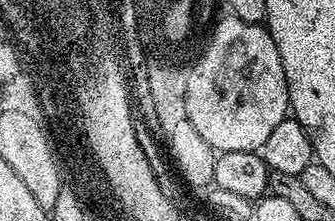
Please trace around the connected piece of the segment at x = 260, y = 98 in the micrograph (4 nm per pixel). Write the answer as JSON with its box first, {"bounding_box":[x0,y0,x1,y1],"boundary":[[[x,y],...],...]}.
{"bounding_box":[186,16,291,152],"boundary":[[[233,16],[225,17],[219,17],[213,23],[205,61],[189,70],[186,75],[186,115],[188,120],[192,120],[192,128],[196,128],[196,132],[200,132],[200,136],[204,136],[204,140],[208,140],[208,144],[216,152],[258,152],[276,124],[280,124],[280,120],[291,113],[288,84],[284,68],[280,64],[280,52],[265,25],[248,24]]]}

